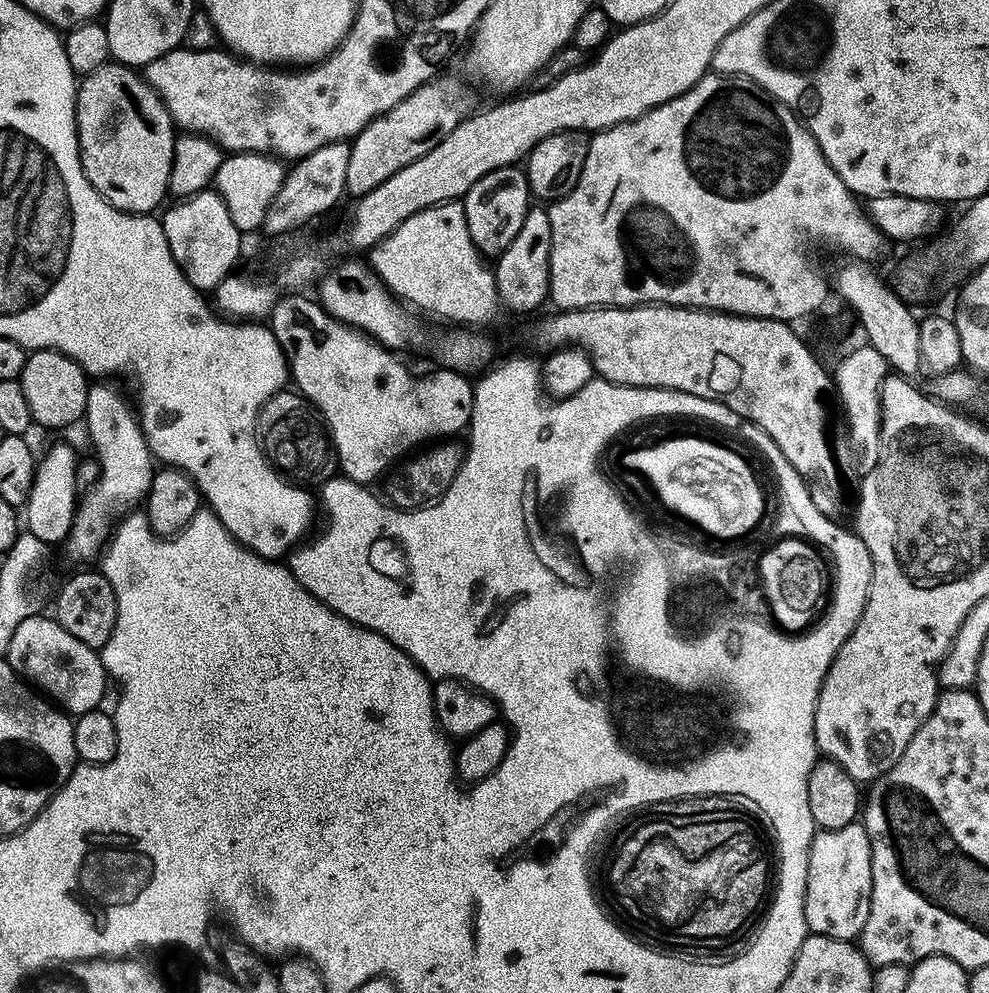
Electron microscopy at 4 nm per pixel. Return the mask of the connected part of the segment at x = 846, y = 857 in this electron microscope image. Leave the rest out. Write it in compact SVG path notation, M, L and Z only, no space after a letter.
M854 822L838 830L817 831L809 850L806 879L805 916L809 929L818 936L833 936L839 940L855 941L866 926L868 902L872 896L872 851L869 835L863 823Z

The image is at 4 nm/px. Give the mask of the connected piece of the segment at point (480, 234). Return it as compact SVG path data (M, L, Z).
M513 165L491 171L470 188L463 197L462 203L471 241L474 242L481 255L496 258L504 252L506 246L514 240L514 235L518 234L522 222L525 221L531 198L527 173L521 167Z

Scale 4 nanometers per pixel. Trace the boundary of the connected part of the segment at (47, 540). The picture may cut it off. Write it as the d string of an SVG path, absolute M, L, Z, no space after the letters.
M52 444L48 448L48 453L44 457L39 457L28 503L22 512L26 530L40 538L47 546L53 546L59 540L60 543L67 541L77 507L76 452L68 444Z

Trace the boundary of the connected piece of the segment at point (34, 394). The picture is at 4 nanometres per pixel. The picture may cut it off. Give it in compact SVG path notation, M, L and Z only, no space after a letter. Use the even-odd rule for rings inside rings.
M38 348L28 352L28 360L22 366L18 379L37 425L68 428L71 424L79 425L83 421L90 377L82 371L78 362L52 348Z

